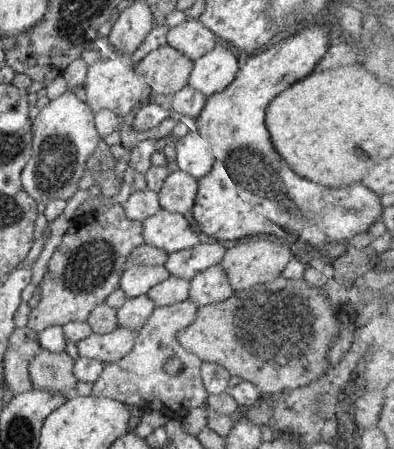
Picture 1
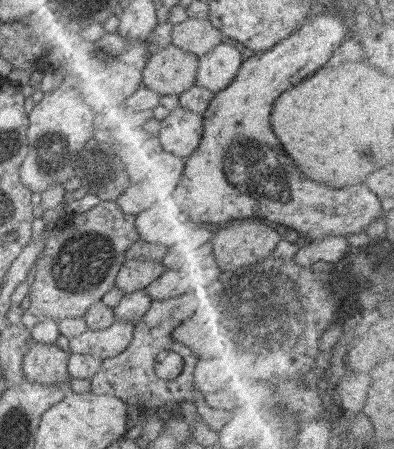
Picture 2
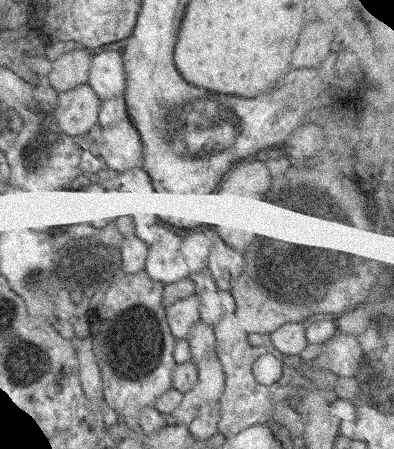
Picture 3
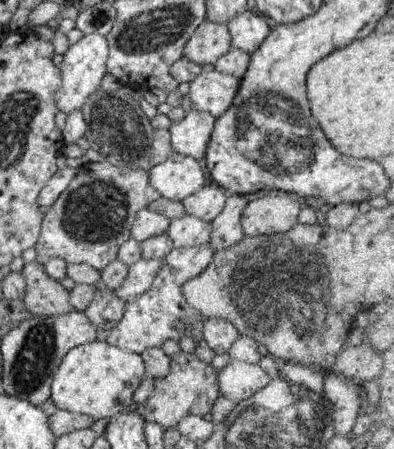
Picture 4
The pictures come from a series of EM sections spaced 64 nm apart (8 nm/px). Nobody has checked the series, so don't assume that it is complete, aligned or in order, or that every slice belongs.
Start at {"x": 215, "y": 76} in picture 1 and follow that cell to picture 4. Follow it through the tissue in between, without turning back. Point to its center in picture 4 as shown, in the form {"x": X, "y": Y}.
{"x": 248, "y": 32}

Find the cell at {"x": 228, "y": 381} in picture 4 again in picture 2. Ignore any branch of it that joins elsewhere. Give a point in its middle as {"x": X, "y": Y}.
{"x": 243, "y": 429}

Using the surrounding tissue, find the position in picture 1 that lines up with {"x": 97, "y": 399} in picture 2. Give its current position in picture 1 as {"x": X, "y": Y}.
{"x": 102, "y": 401}

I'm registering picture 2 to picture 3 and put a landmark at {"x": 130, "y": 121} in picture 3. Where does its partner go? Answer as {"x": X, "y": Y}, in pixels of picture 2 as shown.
{"x": 204, "y": 115}

